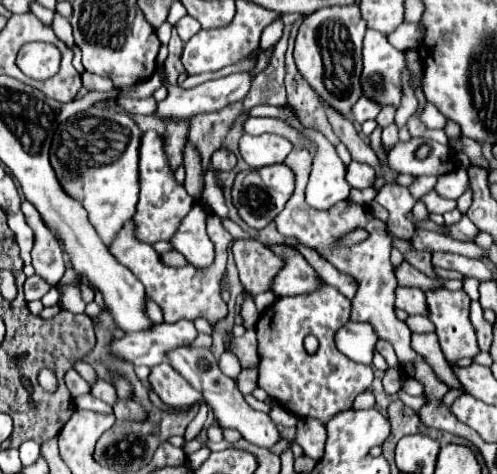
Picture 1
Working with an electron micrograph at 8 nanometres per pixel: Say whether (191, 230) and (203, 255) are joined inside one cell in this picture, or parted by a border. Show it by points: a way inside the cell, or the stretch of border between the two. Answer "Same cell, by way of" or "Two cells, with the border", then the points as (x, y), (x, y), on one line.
Same cell, by way of (192, 243)

